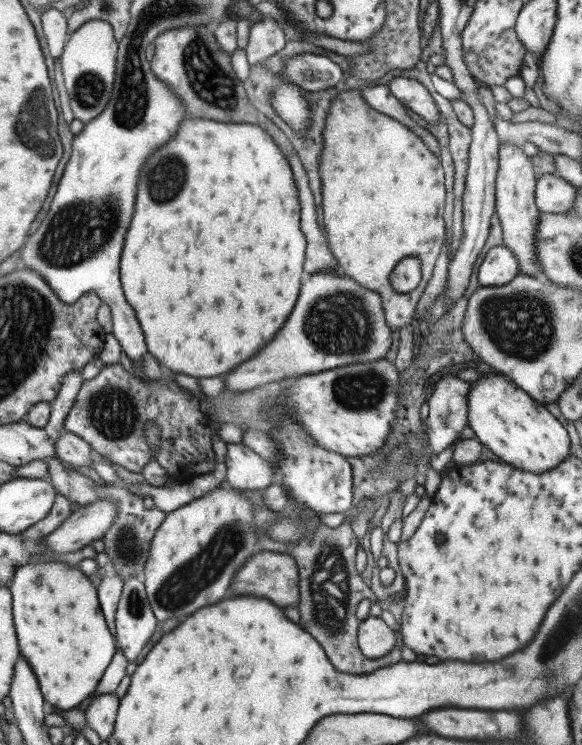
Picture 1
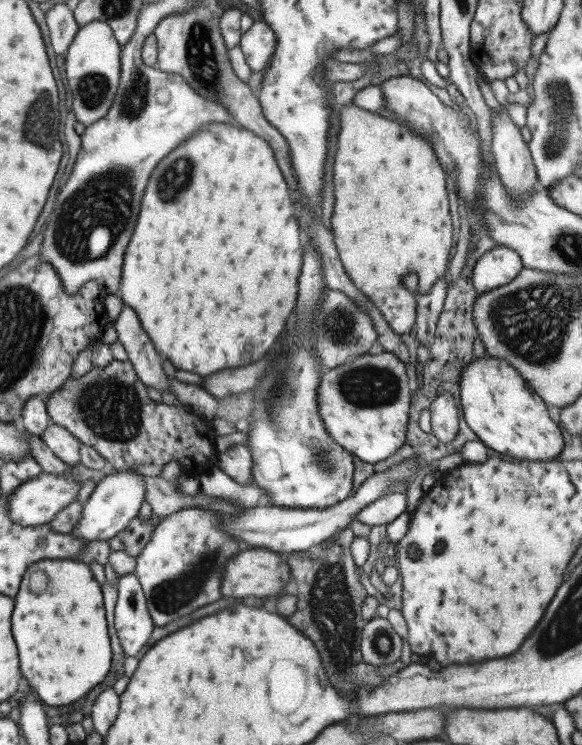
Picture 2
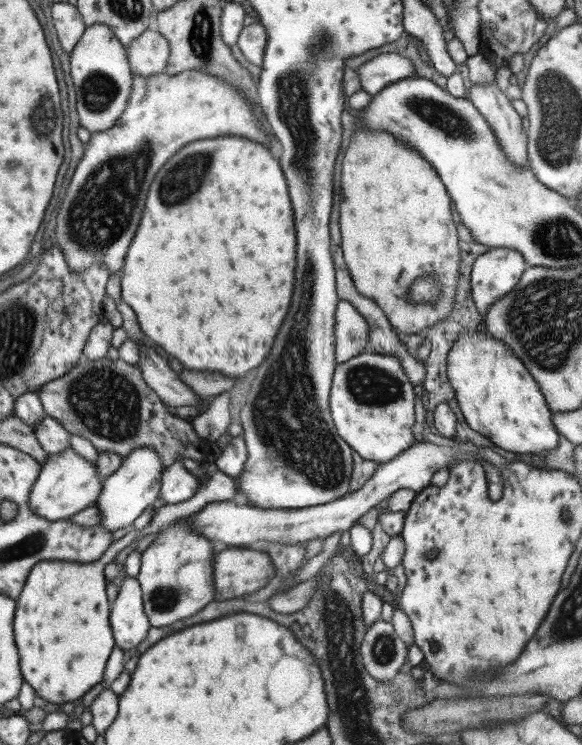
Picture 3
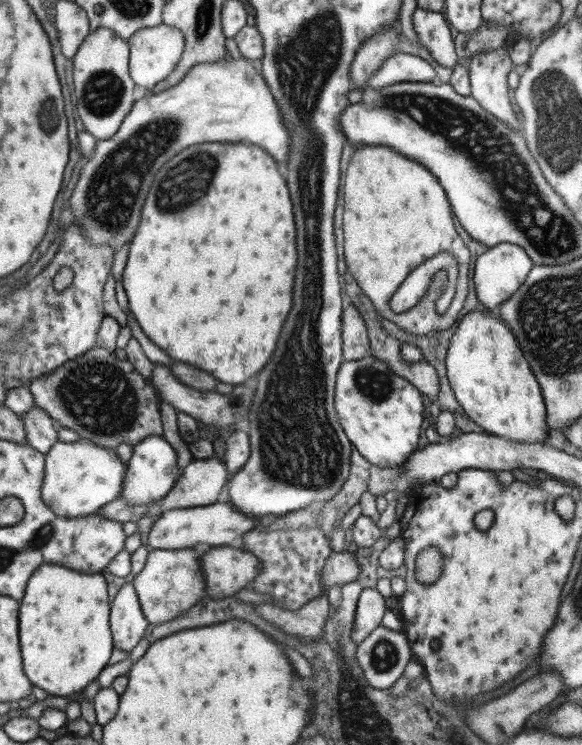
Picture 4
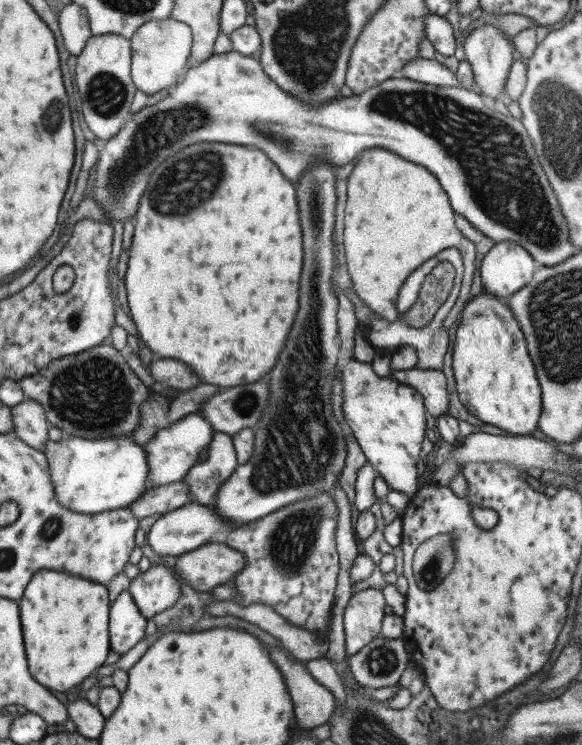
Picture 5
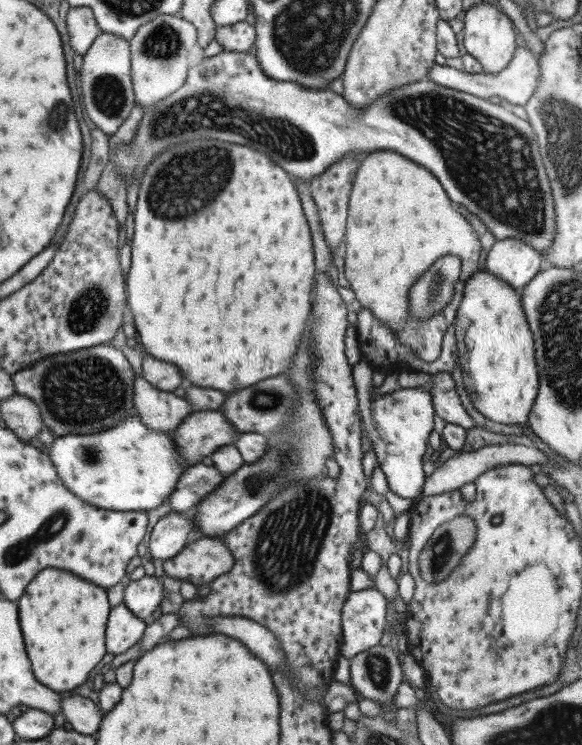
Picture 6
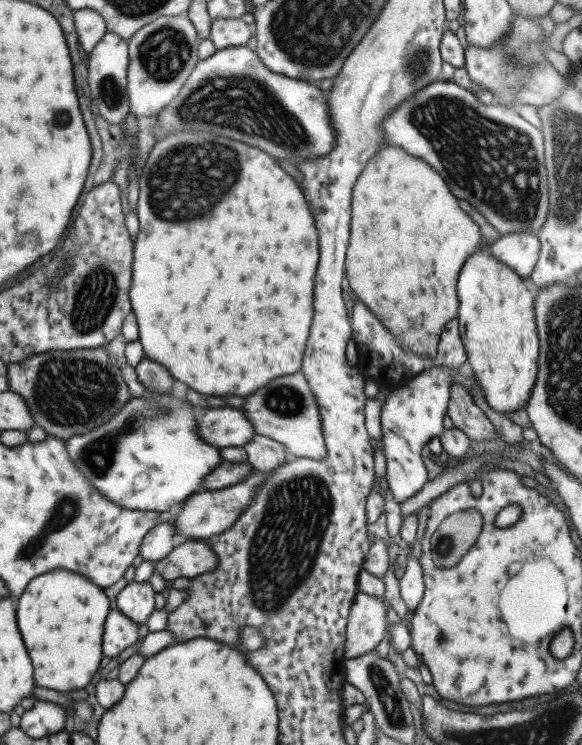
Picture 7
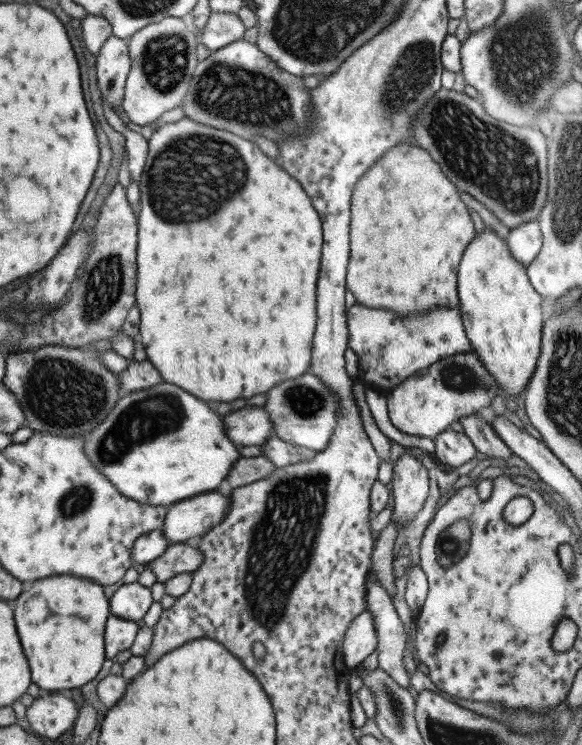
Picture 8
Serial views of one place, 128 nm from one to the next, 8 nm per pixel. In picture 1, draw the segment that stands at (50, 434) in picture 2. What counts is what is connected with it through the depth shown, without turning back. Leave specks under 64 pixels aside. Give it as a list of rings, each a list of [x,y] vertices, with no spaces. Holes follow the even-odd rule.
[[[62,430],[54,444],[55,457],[64,460],[72,467],[90,466],[97,455],[79,436]]]

